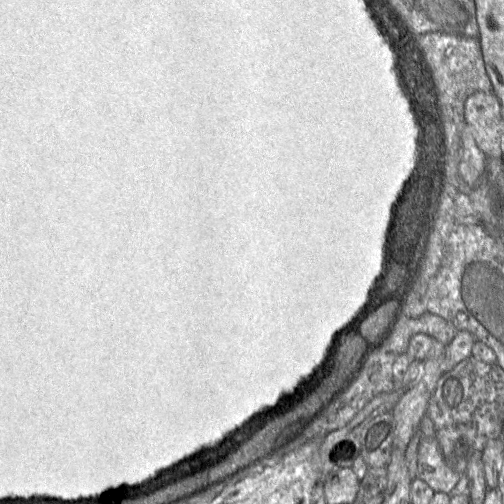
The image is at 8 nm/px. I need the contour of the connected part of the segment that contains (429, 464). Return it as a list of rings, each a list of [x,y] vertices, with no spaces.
[[[424,415],[421,419],[419,431],[421,440],[418,449],[417,477],[425,481],[434,492],[450,494],[461,475],[446,464],[435,436],[434,424],[428,416]]]

